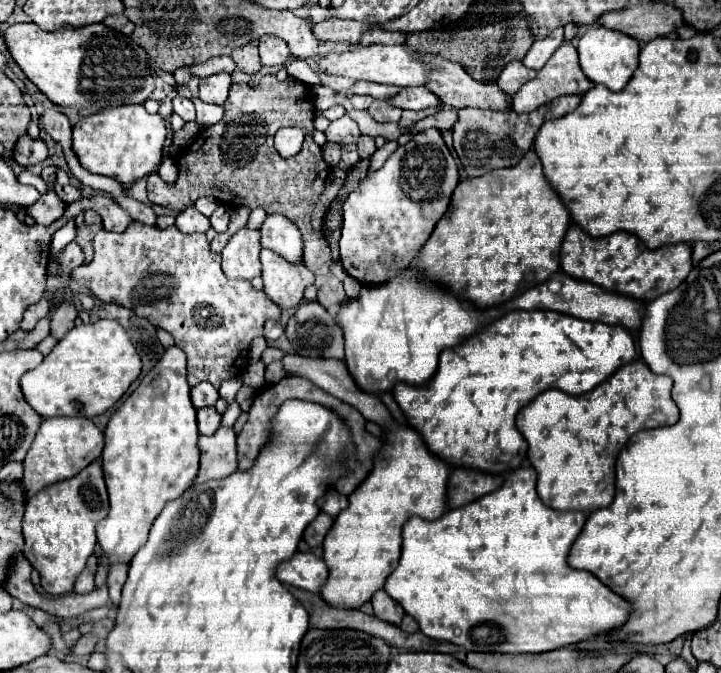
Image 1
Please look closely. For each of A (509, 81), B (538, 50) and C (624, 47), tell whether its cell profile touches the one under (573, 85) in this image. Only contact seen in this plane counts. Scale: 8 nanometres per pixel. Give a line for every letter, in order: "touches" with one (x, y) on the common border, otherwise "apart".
A: touches (524, 83)
B: touches (550, 57)
C: touches (582, 69)

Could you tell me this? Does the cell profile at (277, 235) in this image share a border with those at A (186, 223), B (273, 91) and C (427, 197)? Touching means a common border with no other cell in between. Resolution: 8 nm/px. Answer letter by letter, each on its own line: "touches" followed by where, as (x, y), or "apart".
A: apart
B: touches (297, 227)
C: apart

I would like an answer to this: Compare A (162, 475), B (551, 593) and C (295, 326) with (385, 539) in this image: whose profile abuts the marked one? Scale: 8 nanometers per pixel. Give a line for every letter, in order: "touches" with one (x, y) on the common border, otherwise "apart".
A: apart
B: touches (401, 539)
C: touches (318, 357)

